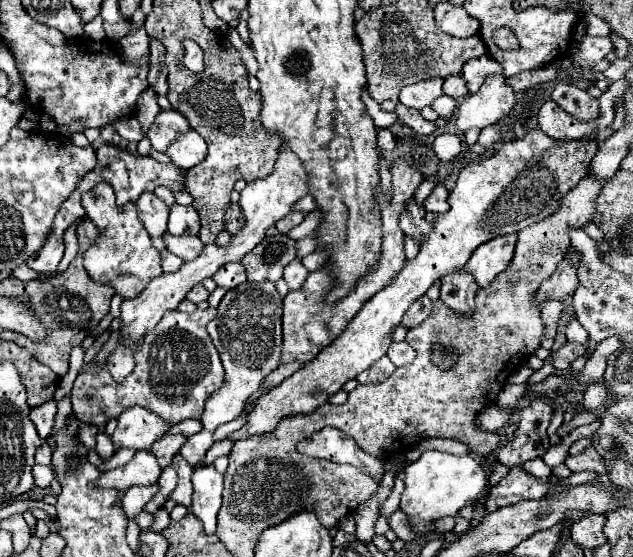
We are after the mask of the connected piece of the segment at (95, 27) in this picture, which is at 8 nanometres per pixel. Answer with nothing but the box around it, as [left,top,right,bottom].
[84,16,106,42]

